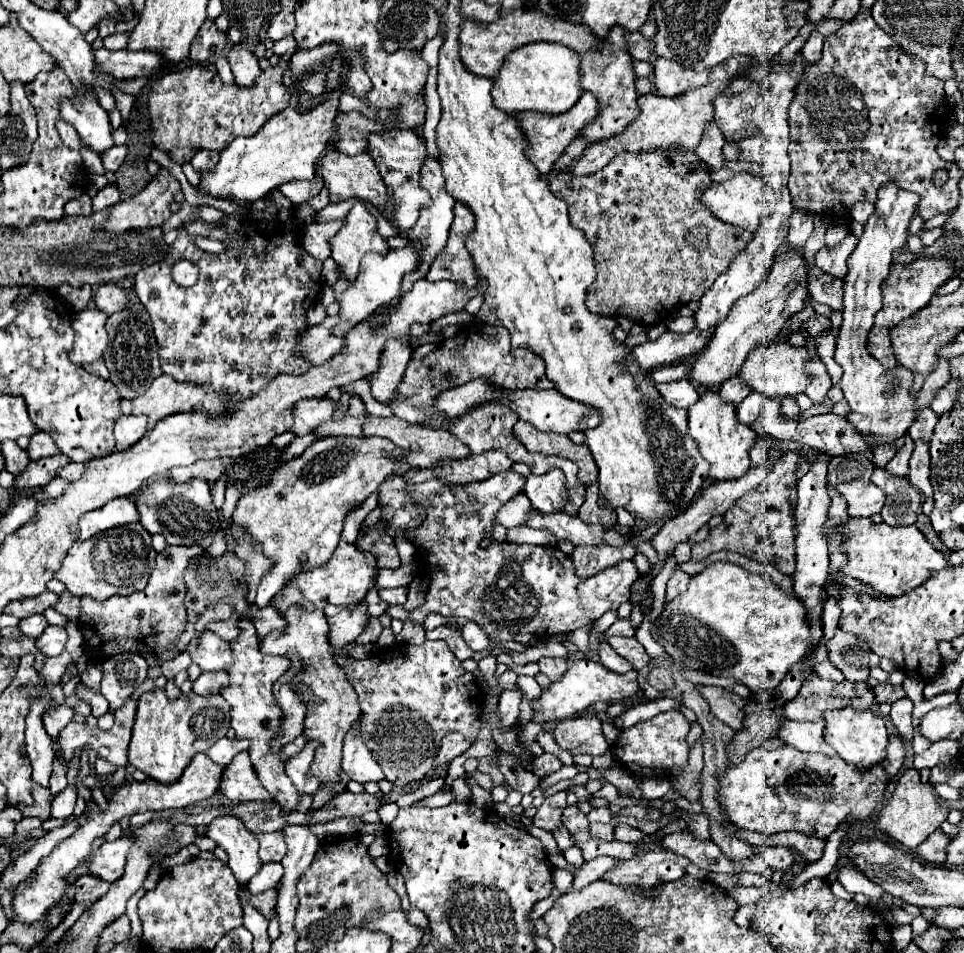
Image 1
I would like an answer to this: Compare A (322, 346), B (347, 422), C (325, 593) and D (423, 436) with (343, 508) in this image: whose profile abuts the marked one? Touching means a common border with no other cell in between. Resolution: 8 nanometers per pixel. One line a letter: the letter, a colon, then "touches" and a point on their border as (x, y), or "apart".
A: apart
B: touches (339, 435)
C: touches (319, 565)
D: touches (394, 444)

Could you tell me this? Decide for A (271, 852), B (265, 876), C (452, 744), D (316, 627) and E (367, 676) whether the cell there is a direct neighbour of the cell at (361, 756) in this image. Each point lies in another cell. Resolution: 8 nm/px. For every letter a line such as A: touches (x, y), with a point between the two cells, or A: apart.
A: apart
B: apart
C: apart
D: touches (343, 744)
E: touches (370, 751)

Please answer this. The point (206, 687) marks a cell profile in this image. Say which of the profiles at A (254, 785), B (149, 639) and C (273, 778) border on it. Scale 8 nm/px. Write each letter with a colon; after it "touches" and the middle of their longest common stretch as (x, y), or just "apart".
A: apart
B: apart
C: touches (227, 680)

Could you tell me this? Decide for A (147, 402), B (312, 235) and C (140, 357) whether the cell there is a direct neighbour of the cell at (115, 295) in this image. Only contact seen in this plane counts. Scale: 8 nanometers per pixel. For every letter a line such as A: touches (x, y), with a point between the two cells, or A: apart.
A: apart
B: apart
C: touches (122, 309)

